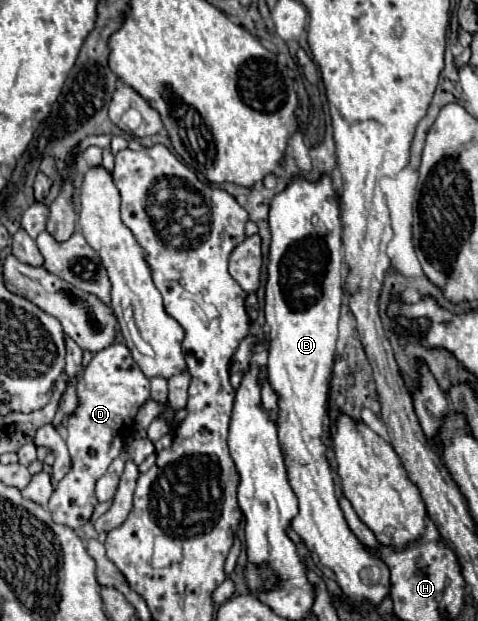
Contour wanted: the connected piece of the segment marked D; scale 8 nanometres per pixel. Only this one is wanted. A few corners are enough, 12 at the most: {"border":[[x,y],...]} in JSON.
{"border":[[127,345],[93,355],[67,421],[55,523],[89,523],[149,379]]}

